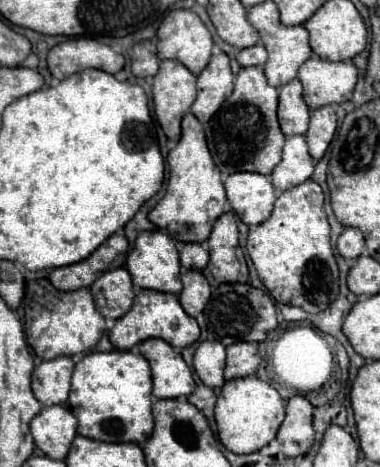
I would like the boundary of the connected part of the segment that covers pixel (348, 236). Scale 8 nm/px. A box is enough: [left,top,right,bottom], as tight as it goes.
[336,228,364,258]

